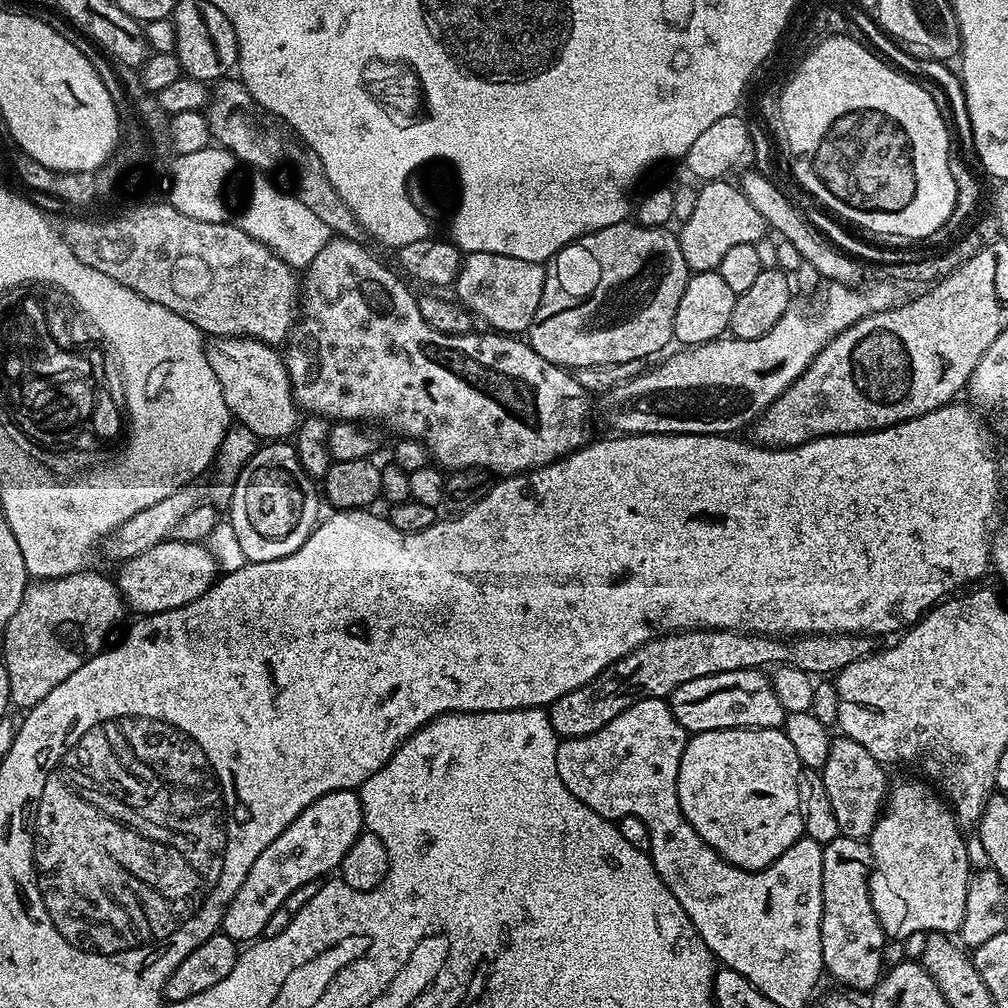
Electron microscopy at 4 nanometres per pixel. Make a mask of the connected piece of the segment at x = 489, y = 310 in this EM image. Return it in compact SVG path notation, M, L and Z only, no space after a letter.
M470 252L463 257L460 273L456 275L455 299L477 321L485 320L489 329L500 334L524 334L538 310L538 302L542 300L545 271L544 264L522 262L522 258Z

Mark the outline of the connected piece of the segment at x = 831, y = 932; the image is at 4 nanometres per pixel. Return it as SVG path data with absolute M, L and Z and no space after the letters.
M838 835L829 844L824 845L822 854L822 962L824 971L830 977L845 984L848 988L857 988L864 994L871 993L885 971L884 944L886 937L878 922L878 914L874 914L874 906L870 902L870 886L868 879L872 873L872 852L867 843L854 838Z

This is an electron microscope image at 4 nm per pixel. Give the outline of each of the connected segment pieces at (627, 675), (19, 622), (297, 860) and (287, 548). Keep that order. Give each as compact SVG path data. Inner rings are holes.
M721 628L658 636L640 648L635 648L616 664L611 664L602 675L596 676L586 686L562 694L562 698L548 705L546 711L550 726L554 726L557 737L566 740L582 738L602 730L606 722L614 722L614 718L618 718L622 710L630 710L634 702L642 702L646 698L665 699L674 690L678 690L682 682L694 682L694 678L726 674L730 670L763 669L764 664L801 668L809 674L835 674L850 666L850 662L858 662L863 656L871 656L874 651L873 641L859 634L800 634L793 640L796 641L791 644L791 639L788 638L724 632Z
M93 570L75 572L74 575L66 575L60 579L54 580L36 580L29 583L25 590L18 612L12 616L12 619L10 619L10 622L8 622L4 632L2 633L2 639L4 639L4 660L2 660L2 667L6 670L6 674L10 678L10 698L15 707L18 706L21 710L27 710L34 707L38 702L42 702L42 698L46 698L46 694L50 694L50 690L54 690L54 686L62 686L62 682L66 678L70 678L70 674L74 674L74 670L81 668L88 659L96 656L107 647L110 634L123 618L124 612L126 613L126 605L120 596L120 590L117 583L113 579L111 581L110 579L92 571Z
M343 788L318 798L318 802L304 808L302 814L298 814L298 818L294 818L294 822L290 822L290 826L286 826L286 830L282 830L282 834L278 834L278 838L274 838L274 842L270 842L270 846L266 846L262 854L258 854L254 866L250 866L246 882L238 886L238 894L234 894L224 915L223 935L237 942L255 942L261 939L266 922L270 922L270 914L274 914L274 910L278 910L278 906L282 906L282 902L286 902L286 898L294 894L294 890L298 890L298 886L306 886L306 882L314 882L335 873L342 858L346 858L350 846L354 846L354 842L363 831L364 811L359 791Z
M268 442L257 447L230 489L230 523L250 564L274 562L286 558L286 554L294 554L294 550L301 548L306 538L310 538L321 515L322 500L318 495L317 481L300 465L296 445L292 442Z

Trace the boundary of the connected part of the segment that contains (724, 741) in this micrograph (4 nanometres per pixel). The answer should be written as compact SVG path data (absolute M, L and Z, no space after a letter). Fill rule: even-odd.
M727 728L689 735L678 766L680 809L727 864L761 872L804 835L798 802L801 767L793 743L778 728Z

